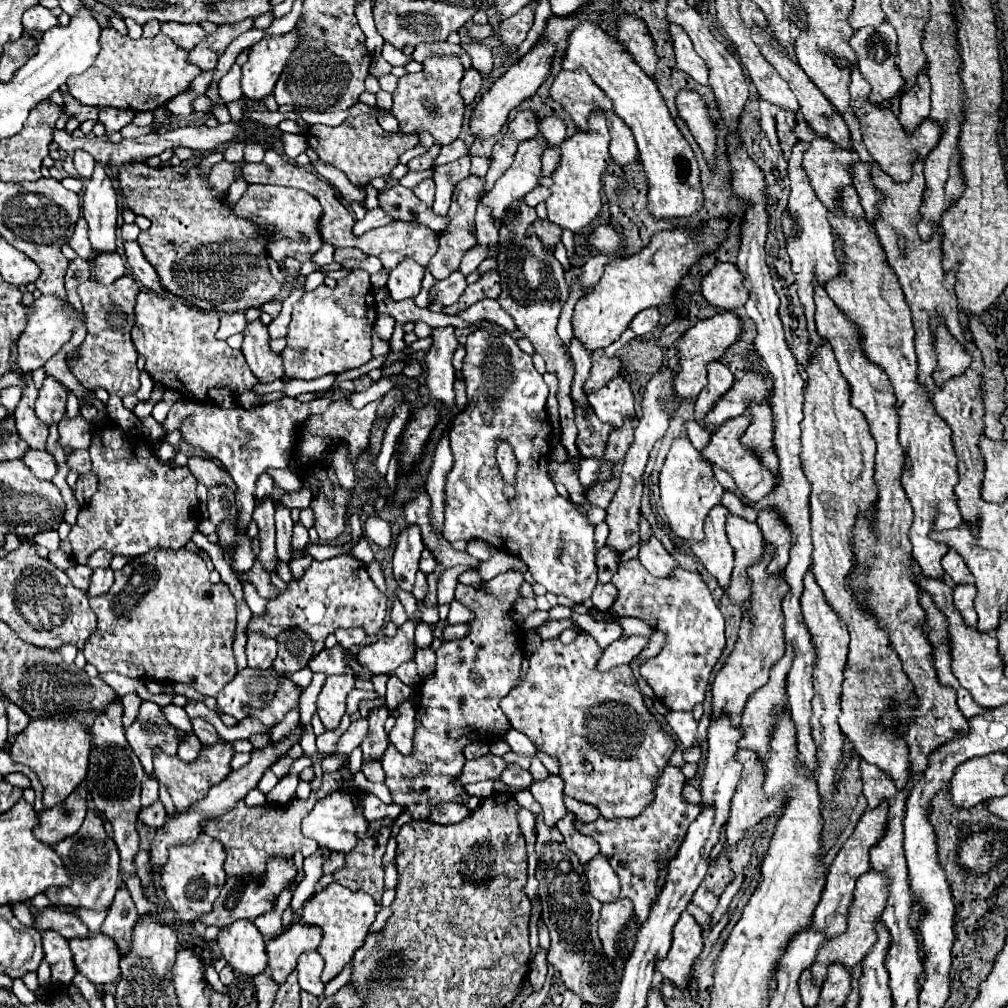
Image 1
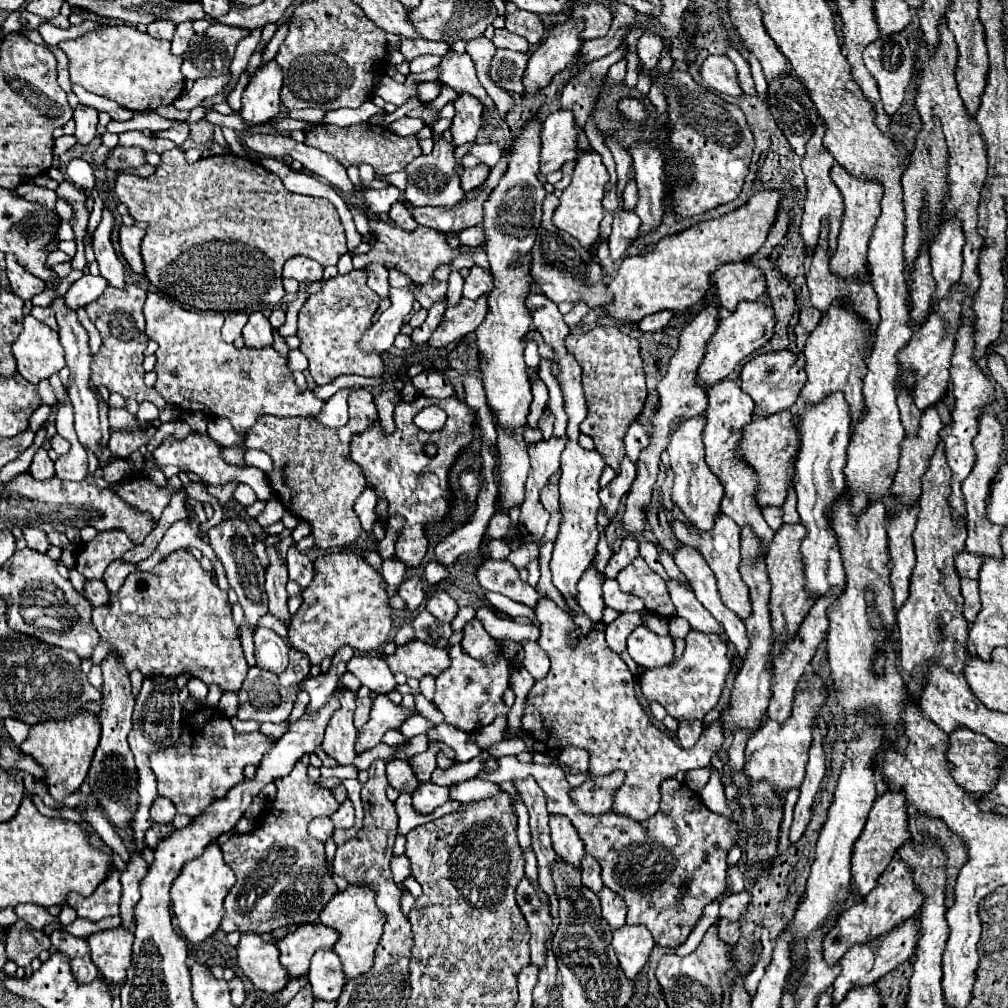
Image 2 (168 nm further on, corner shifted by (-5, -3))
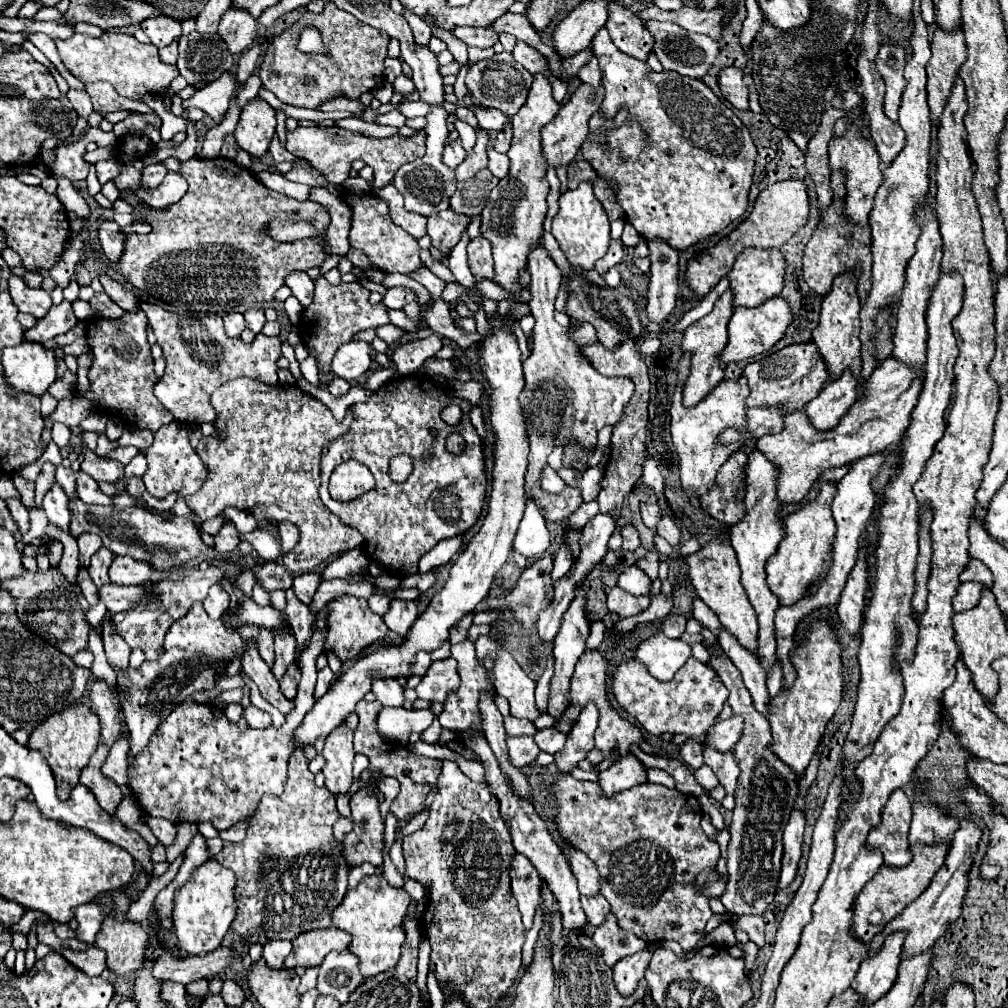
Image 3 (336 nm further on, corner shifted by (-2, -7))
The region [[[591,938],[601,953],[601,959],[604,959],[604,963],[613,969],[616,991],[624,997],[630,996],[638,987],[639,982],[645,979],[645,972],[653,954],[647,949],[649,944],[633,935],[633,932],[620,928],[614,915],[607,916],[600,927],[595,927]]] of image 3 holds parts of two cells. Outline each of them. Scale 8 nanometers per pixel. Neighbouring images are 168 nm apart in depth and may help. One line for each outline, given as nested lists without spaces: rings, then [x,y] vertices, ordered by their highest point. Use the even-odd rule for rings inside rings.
[[[614,915],[607,916],[600,927],[595,927],[591,938],[601,953],[601,959],[604,959],[610,969],[620,963],[620,960],[647,949],[649,945],[633,935],[633,932],[620,928]]]
[[[643,949],[635,955],[627,956],[613,967],[614,985],[616,991],[624,997],[630,996],[645,979],[645,972],[650,964],[653,952]]]

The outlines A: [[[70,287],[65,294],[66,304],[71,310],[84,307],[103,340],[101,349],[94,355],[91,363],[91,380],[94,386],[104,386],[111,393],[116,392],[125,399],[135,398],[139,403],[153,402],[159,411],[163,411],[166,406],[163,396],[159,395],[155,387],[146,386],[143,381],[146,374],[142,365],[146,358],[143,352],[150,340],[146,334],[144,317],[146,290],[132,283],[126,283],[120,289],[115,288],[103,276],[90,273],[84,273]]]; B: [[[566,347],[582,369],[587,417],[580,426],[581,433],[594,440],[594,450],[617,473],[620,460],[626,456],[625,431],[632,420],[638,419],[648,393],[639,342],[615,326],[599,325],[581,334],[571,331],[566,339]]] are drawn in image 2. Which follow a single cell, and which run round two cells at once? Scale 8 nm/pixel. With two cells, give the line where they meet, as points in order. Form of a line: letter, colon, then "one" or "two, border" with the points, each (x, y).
A: two, border (110, 285), (101, 295), (98, 295), (83, 306)
B: one

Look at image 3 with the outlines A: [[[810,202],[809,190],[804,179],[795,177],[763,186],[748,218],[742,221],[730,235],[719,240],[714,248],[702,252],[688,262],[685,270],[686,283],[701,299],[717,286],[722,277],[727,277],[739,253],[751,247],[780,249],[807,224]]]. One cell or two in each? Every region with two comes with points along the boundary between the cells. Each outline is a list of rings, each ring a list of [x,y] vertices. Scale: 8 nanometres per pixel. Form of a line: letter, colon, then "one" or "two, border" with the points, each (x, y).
A: one

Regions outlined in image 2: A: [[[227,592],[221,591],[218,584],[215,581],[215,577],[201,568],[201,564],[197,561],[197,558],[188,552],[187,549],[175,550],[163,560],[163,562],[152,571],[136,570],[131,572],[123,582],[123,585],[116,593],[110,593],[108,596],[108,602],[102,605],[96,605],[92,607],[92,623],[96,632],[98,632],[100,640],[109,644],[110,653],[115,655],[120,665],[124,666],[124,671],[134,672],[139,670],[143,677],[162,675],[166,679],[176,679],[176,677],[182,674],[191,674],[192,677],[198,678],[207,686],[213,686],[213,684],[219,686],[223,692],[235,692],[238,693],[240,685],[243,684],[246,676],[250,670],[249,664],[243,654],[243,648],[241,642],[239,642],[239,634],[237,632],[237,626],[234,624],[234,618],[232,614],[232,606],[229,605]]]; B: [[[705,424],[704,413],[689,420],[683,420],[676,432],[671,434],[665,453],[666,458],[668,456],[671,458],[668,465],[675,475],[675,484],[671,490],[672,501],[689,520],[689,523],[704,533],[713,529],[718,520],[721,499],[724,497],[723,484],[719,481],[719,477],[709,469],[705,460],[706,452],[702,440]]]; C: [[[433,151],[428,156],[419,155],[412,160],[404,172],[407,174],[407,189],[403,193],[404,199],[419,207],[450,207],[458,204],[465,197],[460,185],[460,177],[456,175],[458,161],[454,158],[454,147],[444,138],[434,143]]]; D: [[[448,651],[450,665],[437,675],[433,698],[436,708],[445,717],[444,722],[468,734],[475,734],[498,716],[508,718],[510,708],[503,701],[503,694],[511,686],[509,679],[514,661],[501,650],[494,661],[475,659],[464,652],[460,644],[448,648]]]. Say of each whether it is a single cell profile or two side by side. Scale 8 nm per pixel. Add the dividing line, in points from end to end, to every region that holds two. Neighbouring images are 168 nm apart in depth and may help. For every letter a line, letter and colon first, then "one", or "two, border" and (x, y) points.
A: one
B: one
C: one
D: one

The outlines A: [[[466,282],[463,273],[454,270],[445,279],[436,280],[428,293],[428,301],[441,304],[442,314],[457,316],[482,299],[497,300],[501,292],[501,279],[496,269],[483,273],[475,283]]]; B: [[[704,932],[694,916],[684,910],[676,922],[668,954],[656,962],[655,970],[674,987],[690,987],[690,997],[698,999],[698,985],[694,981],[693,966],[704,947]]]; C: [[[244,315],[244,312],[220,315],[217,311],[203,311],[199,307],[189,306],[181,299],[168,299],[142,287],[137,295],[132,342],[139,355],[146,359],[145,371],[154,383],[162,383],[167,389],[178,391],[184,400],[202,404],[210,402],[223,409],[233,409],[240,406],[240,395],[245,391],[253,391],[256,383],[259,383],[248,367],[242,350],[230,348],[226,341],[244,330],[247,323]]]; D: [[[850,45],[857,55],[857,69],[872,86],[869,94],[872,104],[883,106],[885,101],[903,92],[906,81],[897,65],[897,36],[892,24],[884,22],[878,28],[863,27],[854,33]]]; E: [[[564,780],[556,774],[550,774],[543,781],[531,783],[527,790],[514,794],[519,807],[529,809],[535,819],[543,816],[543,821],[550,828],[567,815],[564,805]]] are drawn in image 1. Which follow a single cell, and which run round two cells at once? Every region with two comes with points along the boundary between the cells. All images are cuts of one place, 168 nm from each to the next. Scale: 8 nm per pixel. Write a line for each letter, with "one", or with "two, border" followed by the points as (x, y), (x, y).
A: two, border (467, 284), (454, 304), (443, 306)
B: one
C: two, border (220, 315), (218, 327), (214, 334), (219, 339), (225, 340)
D: one
E: two, border (528, 789), (541, 806), (542, 814)

